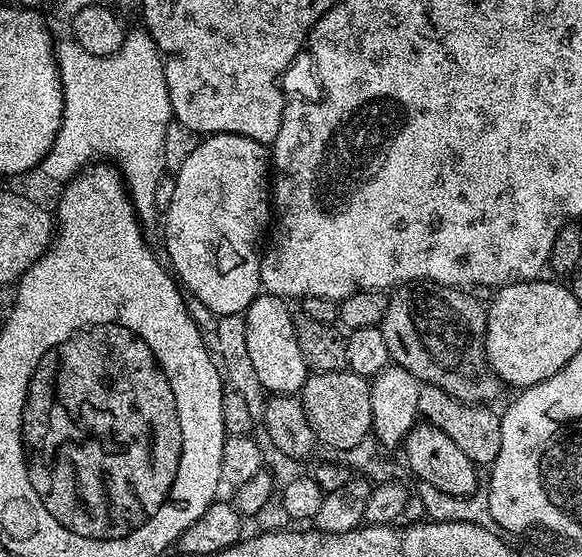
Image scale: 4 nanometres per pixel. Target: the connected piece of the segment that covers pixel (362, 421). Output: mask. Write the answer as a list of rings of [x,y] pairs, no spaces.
[[[349,369],[313,372],[300,392],[302,408],[312,425],[315,440],[334,451],[345,453],[371,434],[374,426],[370,379]]]

